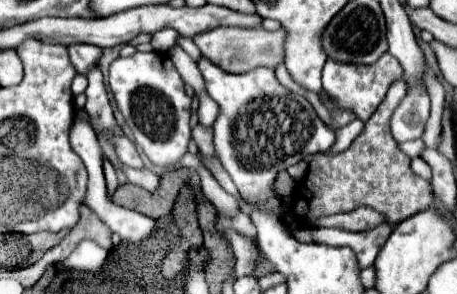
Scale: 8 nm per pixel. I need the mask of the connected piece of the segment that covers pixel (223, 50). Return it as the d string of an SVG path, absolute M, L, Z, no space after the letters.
M216 27L204 31L202 35L194 37L196 47L202 51L202 57L210 59L216 67L224 71L238 71L246 73L254 67L276 67L282 61L282 31L264 31L258 29L240 29L240 27Z

